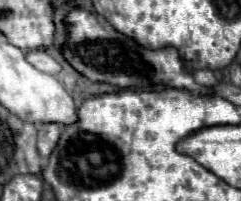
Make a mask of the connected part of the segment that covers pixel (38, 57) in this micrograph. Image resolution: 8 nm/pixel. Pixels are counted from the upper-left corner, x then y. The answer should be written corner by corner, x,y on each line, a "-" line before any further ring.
33,50
27,54
27,60
41,72
47,72
47,74
59,74
61,72
61,64
51,58
45,50

